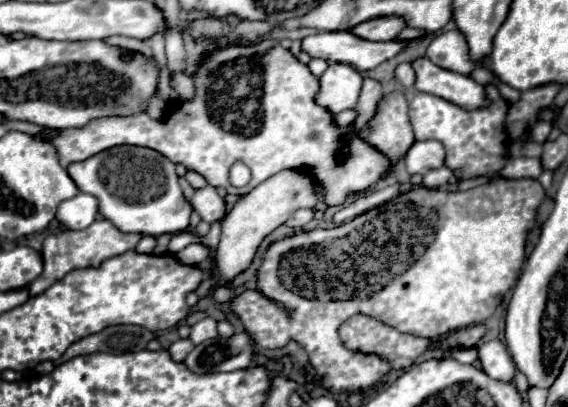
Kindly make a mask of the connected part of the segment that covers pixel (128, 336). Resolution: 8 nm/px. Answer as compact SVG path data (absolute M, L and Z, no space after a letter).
M112 325L108 329L102 329L100 333L88 335L80 339L76 345L70 345L68 351L58 359L58 363L64 363L76 355L90 355L96 351L106 353L128 353L128 351L142 351L146 349L146 343L154 339L154 333L136 325Z

